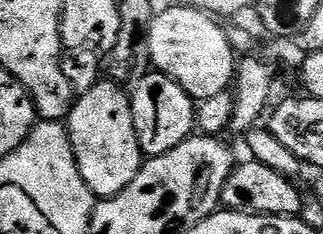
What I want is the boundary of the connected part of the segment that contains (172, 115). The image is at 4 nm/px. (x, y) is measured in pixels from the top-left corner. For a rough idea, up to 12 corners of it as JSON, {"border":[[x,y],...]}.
{"border":[[154,70],[130,93],[144,157],[196,131],[196,101]]}

